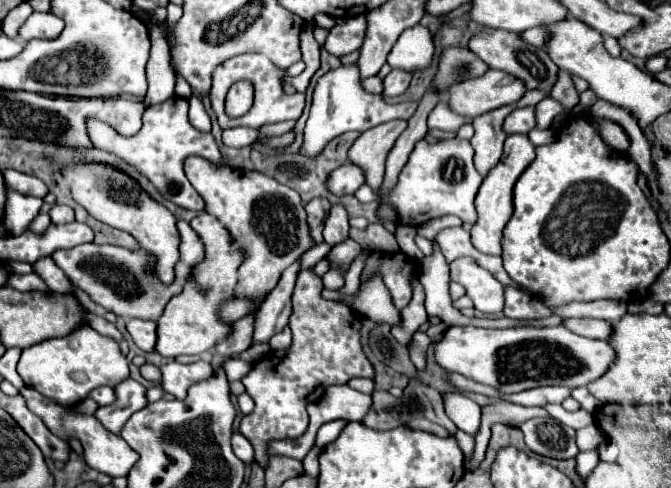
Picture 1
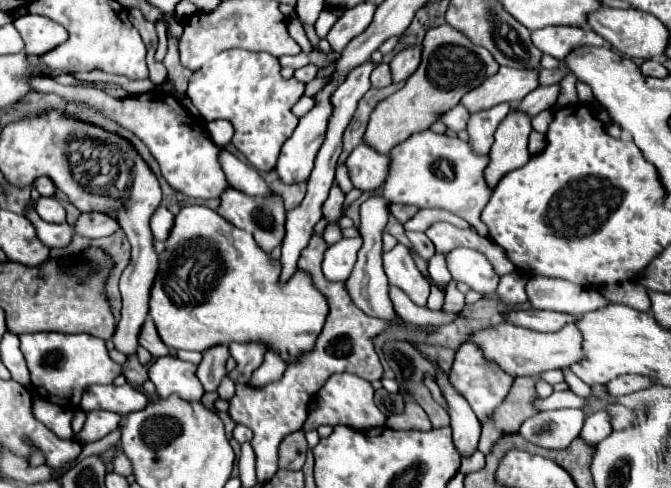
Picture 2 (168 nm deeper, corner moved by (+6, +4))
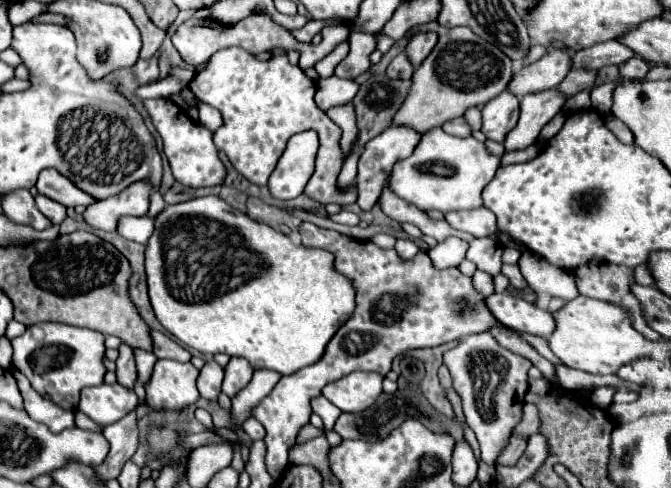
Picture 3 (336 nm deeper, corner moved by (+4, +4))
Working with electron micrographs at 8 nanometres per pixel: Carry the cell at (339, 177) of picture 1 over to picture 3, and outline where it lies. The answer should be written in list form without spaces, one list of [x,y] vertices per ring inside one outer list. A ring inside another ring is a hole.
[[[388,127],[386,131],[382,131],[380,135],[376,135],[374,139],[370,139],[366,145],[364,145],[364,151],[358,159],[358,177],[356,177],[356,191],[358,191],[358,205],[360,209],[368,211],[372,209],[372,205],[380,199],[390,175],[392,175],[392,169],[398,161],[406,159],[408,155],[412,155],[416,143],[420,141],[420,135],[416,135],[412,129],[404,129],[404,127]]]

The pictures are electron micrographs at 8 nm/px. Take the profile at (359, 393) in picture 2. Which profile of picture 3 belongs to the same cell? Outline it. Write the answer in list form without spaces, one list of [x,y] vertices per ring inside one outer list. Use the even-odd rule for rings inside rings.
[[[350,373],[322,389],[322,395],[344,413],[366,411],[380,393],[382,375],[376,373]]]

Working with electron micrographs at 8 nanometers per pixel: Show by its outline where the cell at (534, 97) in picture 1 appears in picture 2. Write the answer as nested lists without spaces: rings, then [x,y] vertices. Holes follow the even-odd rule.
[[[560,63],[558,69],[552,69],[552,71],[542,69],[540,73],[542,73],[540,75],[540,85],[554,85],[554,83],[560,83],[566,77],[566,73],[570,73],[570,69],[564,63]]]

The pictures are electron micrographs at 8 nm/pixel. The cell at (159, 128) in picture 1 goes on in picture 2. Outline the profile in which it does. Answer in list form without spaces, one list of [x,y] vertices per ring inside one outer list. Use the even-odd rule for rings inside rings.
[[[32,77],[30,87],[34,91],[42,91],[42,93],[58,93],[68,103],[84,101],[90,107],[100,109],[106,117],[112,117],[126,129],[134,131],[148,145],[148,149],[152,151],[152,155],[156,157],[156,161],[162,169],[164,179],[176,191],[180,191],[188,197],[194,197],[194,199],[214,199],[214,197],[220,197],[222,191],[226,191],[230,187],[230,183],[220,167],[220,161],[218,161],[220,147],[210,139],[204,125],[200,125],[182,107],[182,103],[174,95],[162,91],[160,87],[154,87],[148,93],[132,95],[132,97],[124,97],[124,99],[110,97],[104,91],[96,91],[96,89],[64,87],[46,77]]]

